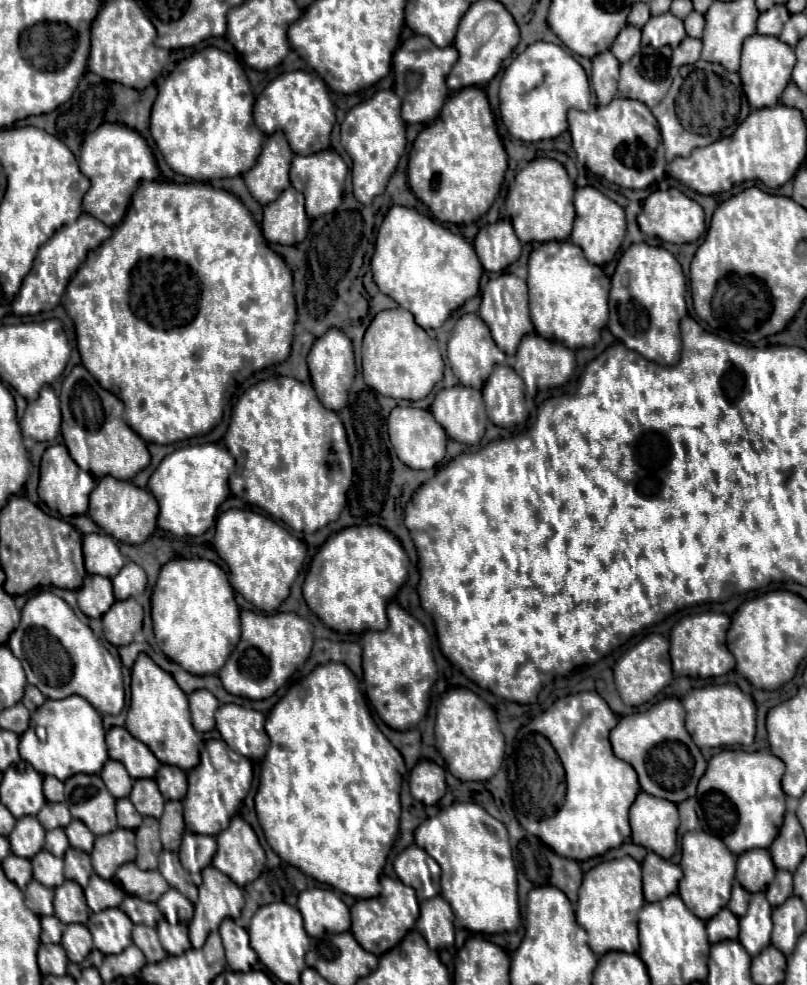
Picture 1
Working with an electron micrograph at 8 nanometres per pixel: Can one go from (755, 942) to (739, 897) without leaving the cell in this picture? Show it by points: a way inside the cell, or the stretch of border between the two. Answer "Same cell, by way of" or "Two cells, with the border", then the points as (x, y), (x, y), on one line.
Two cells, with the border (739, 917), (744, 916), (747, 913), (748, 905), (750, 902), (750, 893)

